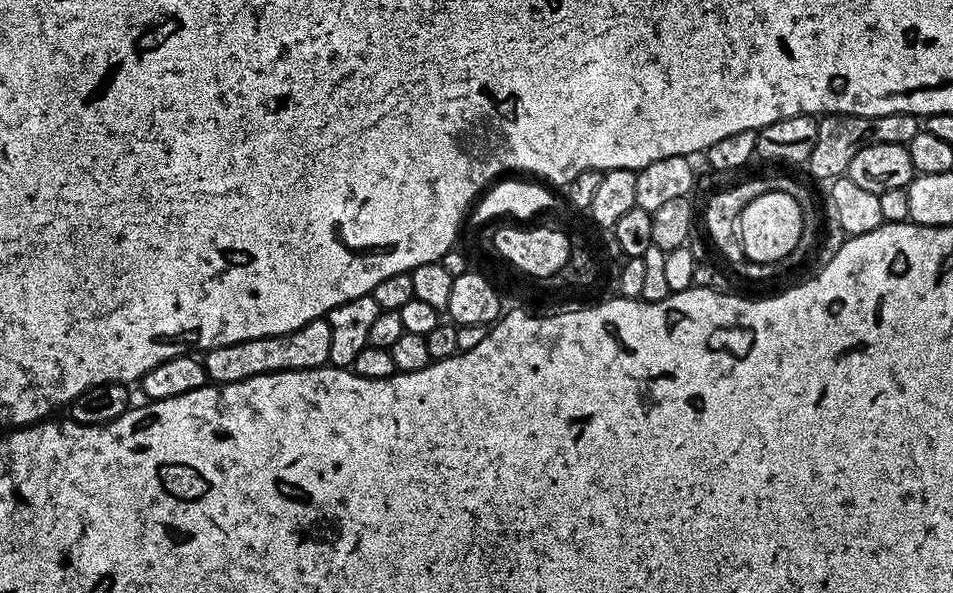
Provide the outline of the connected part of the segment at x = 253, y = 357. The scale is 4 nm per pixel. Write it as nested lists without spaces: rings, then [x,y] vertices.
[[[327,319],[311,320],[298,330],[285,336],[250,338],[246,342],[234,342],[230,346],[214,346],[203,353],[204,369],[209,381],[214,384],[242,382],[258,374],[289,372],[290,370],[310,370],[322,368],[330,358],[330,326]]]

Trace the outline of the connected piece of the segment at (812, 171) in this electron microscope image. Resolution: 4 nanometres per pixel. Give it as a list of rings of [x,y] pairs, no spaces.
[[[899,112],[898,114],[882,114],[881,116],[845,116],[843,114],[824,114],[821,115],[818,120],[818,142],[814,142],[814,150],[810,150],[810,158],[806,161],[806,169],[808,168],[809,174],[812,175],[814,179],[824,180],[823,182],[831,182],[847,173],[850,161],[854,159],[854,154],[858,154],[858,150],[862,150],[871,144],[902,144],[907,146],[910,142],[910,138],[914,138],[914,134],[918,134],[921,131],[921,121],[917,119],[917,117],[906,114],[905,112]]]

